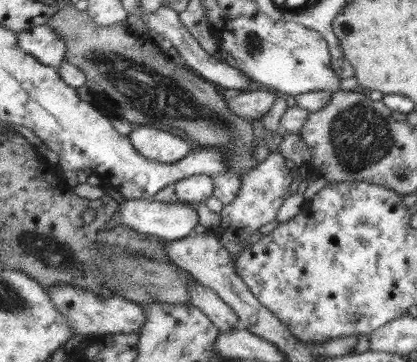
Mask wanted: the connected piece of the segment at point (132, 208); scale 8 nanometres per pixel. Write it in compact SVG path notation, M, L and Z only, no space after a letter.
M152 199L124 200L116 212L116 224L128 226L132 230L150 235L158 235L165 240L179 240L188 237L196 229L200 217L194 205L177 202L160 202Z

